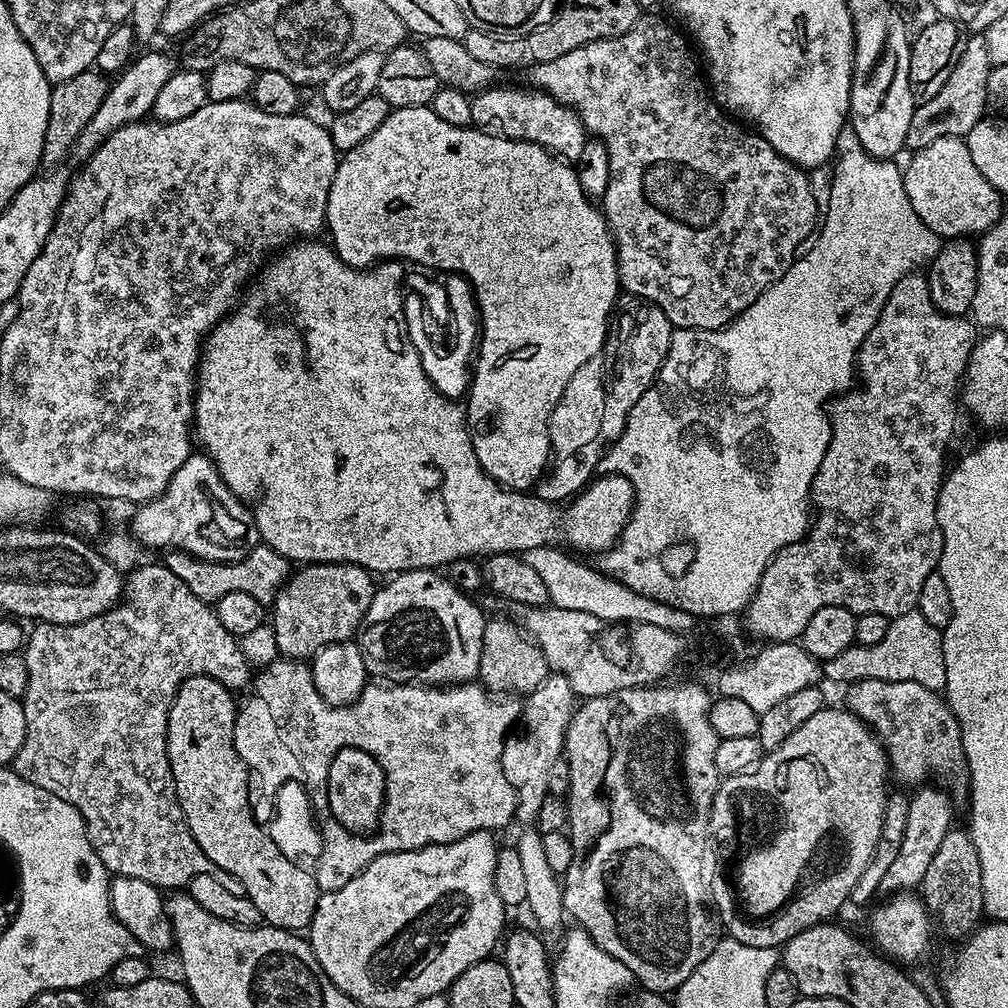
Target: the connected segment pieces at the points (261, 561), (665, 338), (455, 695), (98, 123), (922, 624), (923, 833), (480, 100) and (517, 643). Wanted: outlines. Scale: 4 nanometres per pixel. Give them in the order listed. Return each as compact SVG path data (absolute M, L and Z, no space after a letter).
M263 542L257 544L256 548L250 550L250 554L246 554L241 560L231 560L228 564L226 562L216 564L212 560L198 560L195 556L175 550L169 551L165 556L168 557L163 557L162 563L170 570L170 574L178 574L178 578L182 578L182 582L186 582L186 586L190 586L194 594L198 594L198 598L202 598L213 606L222 598L226 598L226 594L250 594L250 598L258 598L260 604L270 606L276 601L280 589L287 584L290 575L290 562L287 558Z
M647 302L628 303L632 304L619 305L614 316L615 321L608 331L606 343L611 347L611 358L615 367L612 372L613 382L609 384L608 408L604 411L601 436L592 442L580 444L578 450L572 450L569 456L562 457L557 464L555 461L534 485L534 495L538 498L553 502L568 500L571 496L573 499L579 497L592 483L601 467L606 446L614 443L622 430L626 430L626 422L630 418L630 410L634 410L634 402L638 402L638 398L642 398L644 391L655 382L658 370L670 350L670 338L674 329L666 314L662 314L658 306Z
M372 682L364 689L363 694L353 703L356 705L356 716L364 720L364 724L372 724L372 752L376 752L376 759L379 765L387 770L388 776L392 776L392 805L384 815L384 824L379 824L370 834L357 834L348 832L344 828L336 828L336 832L328 832L323 840L320 855L314 860L314 875L316 885L321 893L337 892L350 878L354 878L374 858L378 858L387 852L409 852L423 848L425 844L449 844L458 838L462 838L471 832L486 832L504 828L513 823L516 814L516 791L506 782L506 774L502 770L502 750L504 742L508 739L517 723L522 711L519 703L515 704L512 698L493 698L479 683L469 682L455 686L425 686L422 684L393 684L391 682Z
M148 52L145 56L139 56L137 55L128 67L111 81L102 106L98 106L94 118L90 118L90 122L86 122L86 130L82 130L74 149L77 161L87 160L106 137L114 134L114 130L127 124L143 121L144 115L147 117L151 113L154 98L158 98L162 86L166 86L166 80L172 76L174 65L172 65L171 58L164 52Z
M916 609L893 617L886 635L870 648L852 645L837 657L823 661L823 677L841 685L859 680L912 681L932 691L943 691L946 684L945 655L942 651L943 631L927 622Z
M924 786L913 792L916 793L911 793L908 801L910 815L906 818L906 838L902 838L902 846L898 849L898 855L895 856L890 870L886 870L886 875L882 877L880 883L880 892L884 894L886 892L888 892L887 894L904 894L909 890L919 889L922 878L930 866L930 861L934 858L934 853L938 851L942 838L946 838L946 834L953 831L954 828L954 824L952 824L954 800L943 787Z
M498 84L471 97L472 124L475 127L491 136L505 136L508 140L529 140L531 144L542 146L565 162L577 160L582 154L582 146L586 146L590 136L585 132L584 124L575 110L538 88L511 88L508 84Z
M489 619L482 634L482 658L479 683L492 694L527 694L533 692L550 675L550 669L540 647L529 640L524 629L511 619Z

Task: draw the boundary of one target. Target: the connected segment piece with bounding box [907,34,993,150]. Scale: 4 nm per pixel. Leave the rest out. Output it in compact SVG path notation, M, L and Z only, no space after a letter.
M980 34L969 35L964 42L962 58L958 58L958 66L954 66L950 78L946 78L942 90L938 90L938 94L934 94L934 98L917 103L914 114L910 118L907 147L915 150L925 148L938 138L967 137L968 132L974 130L976 123L985 119L986 109L989 107L988 79L992 70L993 66L990 62L985 37Z

